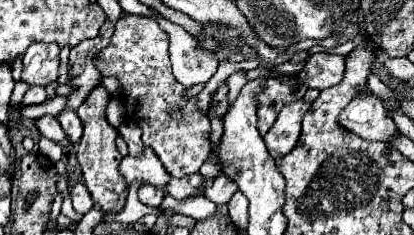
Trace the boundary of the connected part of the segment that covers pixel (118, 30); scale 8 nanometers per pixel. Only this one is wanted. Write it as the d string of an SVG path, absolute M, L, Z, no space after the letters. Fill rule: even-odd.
M121 16L115 24L111 44L95 58L95 66L103 76L115 76L121 80L127 118L141 126L145 146L155 150L167 172L175 178L199 172L201 164L211 154L207 138L211 122L197 110L197 98L187 100L185 88L171 74L167 32L163 32L153 18Z

